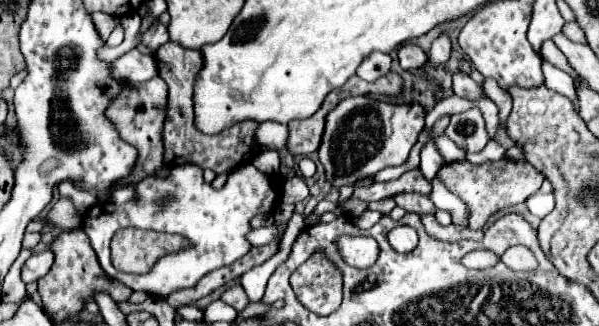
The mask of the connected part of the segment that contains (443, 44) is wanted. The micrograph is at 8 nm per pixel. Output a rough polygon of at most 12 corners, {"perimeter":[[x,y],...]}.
{"perimeter":[[443,34],[427,52],[427,64],[437,68],[451,54],[451,42]]}

